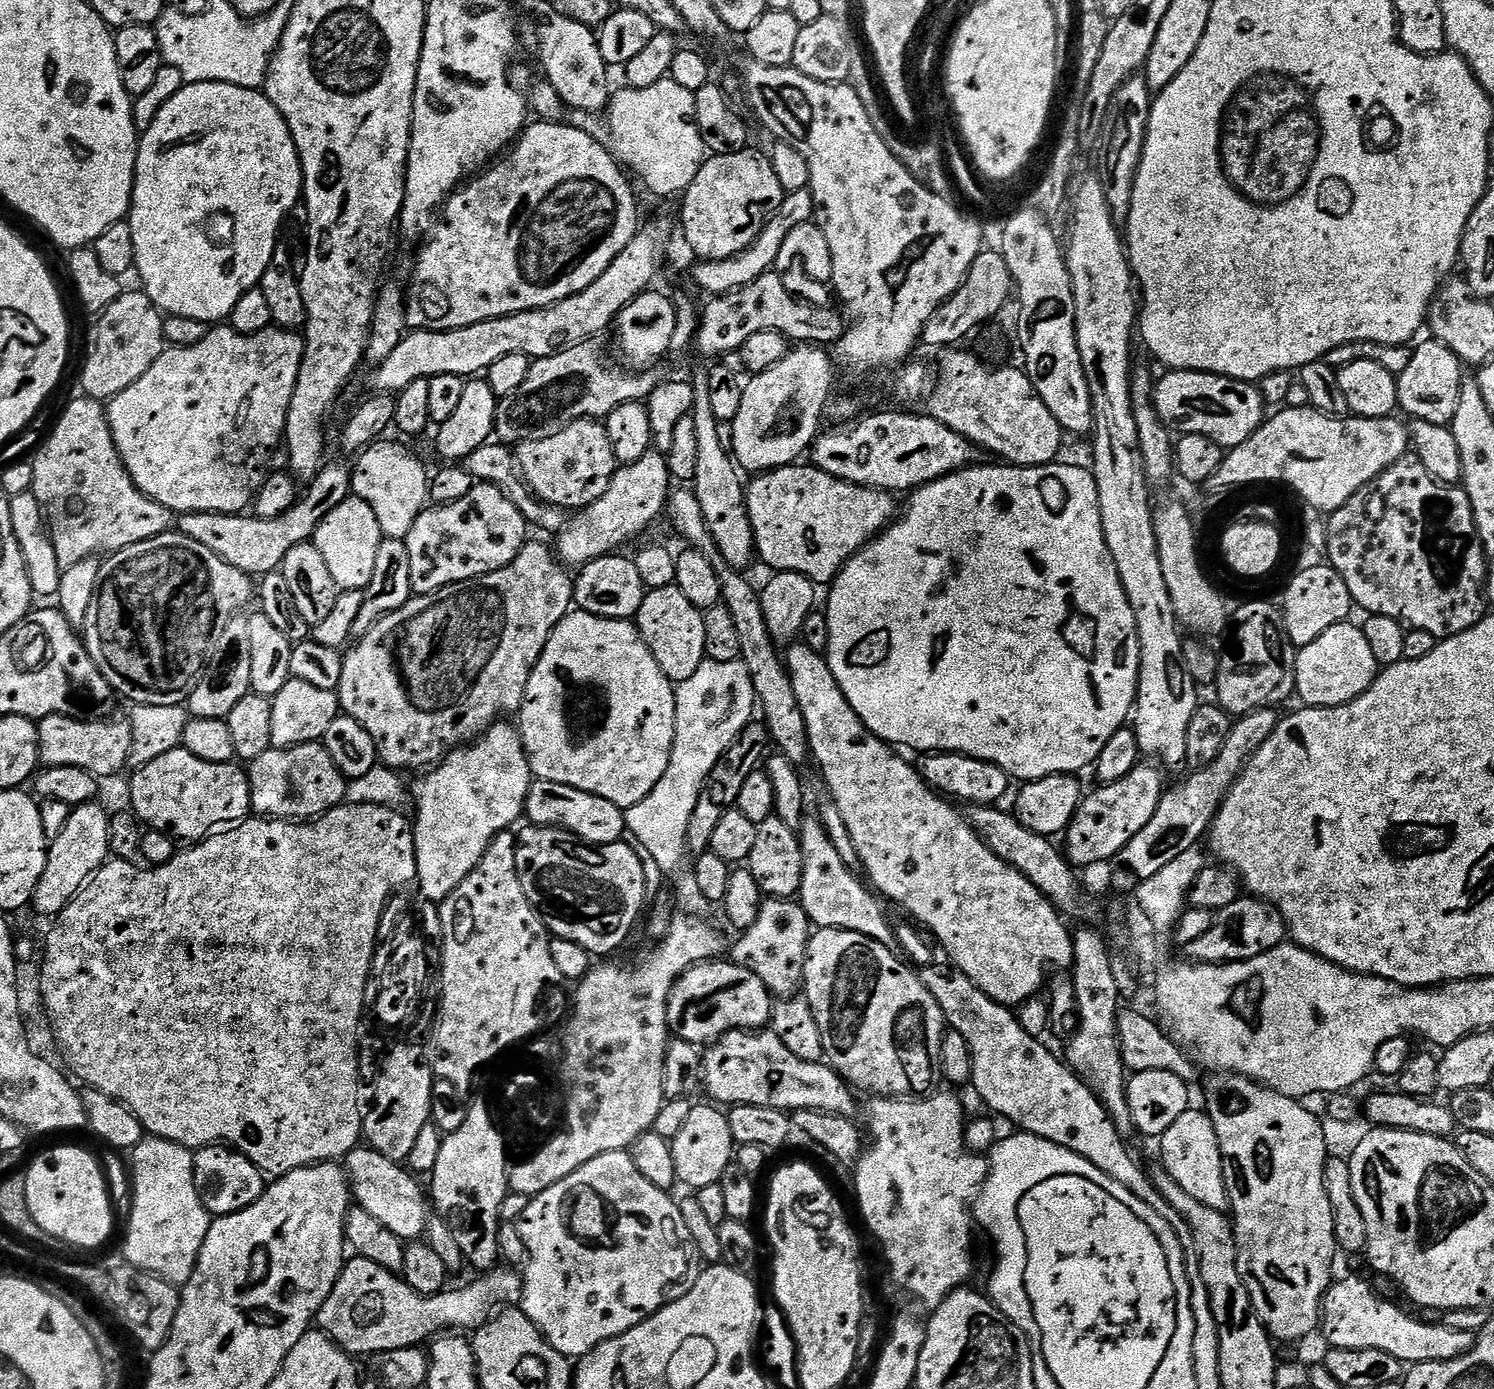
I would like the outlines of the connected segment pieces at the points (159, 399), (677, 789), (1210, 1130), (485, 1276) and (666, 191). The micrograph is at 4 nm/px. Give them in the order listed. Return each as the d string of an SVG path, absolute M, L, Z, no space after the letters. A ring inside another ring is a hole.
M216 326L194 346L185 348L165 347L164 353L122 394L113 396L107 401L106 409L109 428L117 446L117 452L125 464L126 470L133 478L133 482L149 499L168 507L174 514L185 512L235 512L243 513L256 499L256 493L270 475L269 469L264 469L272 460L272 451L281 447L284 439L284 427L290 410L290 398L294 398L294 386L298 382L298 370L302 366L304 357L304 338L299 331L291 328L270 327L258 334L238 334L231 326Z
M706 658L698 670L694 670L694 675L686 678L686 682L675 685L675 689L676 733L670 766L666 766L666 774L662 774L658 786L654 786L654 790L650 790L642 802L625 811L624 826L627 835L632 835L631 839L642 849L643 855L656 863L662 875L668 876L672 883L670 888L674 893L675 907L681 913L703 917L710 905L706 894L702 894L698 886L694 864L690 859L687 824L690 822L690 814L694 814L694 806L698 806L698 794L710 770L714 770L718 758L730 750L745 726L753 723L752 711L757 711L758 701L750 670L746 670L741 659L714 662Z
M1189 1110L1182 1114L1166 1130L1163 1136L1159 1137L1160 1156L1162 1167L1190 1194L1190 1198L1195 1198L1197 1202L1202 1202L1202 1206L1228 1208L1228 1191L1224 1185L1224 1171L1222 1170L1222 1150L1218 1146L1218 1134L1214 1134L1214 1122L1209 1118L1207 1111Z
M353 1255L345 1259L344 1268L340 1272L338 1282L334 1282L334 1290L330 1290L330 1298L316 1313L315 1323L319 1331L325 1332L338 1347L353 1357L372 1356L390 1350L415 1348L431 1341L433 1338L447 1333L449 1330L475 1330L488 1323L498 1310L505 1306L516 1306L521 1303L524 1294L524 1281L521 1273L512 1266L497 1266L485 1271L477 1280L469 1282L465 1288L457 1292L445 1290L436 1296L421 1296L415 1292L397 1273L386 1270L382 1266L370 1262L370 1258Z
M671 78L656 80L654 86L631 87L611 93L605 128L597 113L582 110L571 109L569 123L575 128L584 128L586 124L586 131L591 136L603 137L617 161L633 177L636 175L654 195L679 197L690 182L698 178L698 170L706 159L706 149L694 114L696 94L678 86L678 82Z

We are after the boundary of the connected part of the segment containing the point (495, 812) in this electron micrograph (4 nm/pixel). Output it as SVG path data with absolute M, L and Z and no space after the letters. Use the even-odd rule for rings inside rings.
M497 722L479 737L475 742L469 743L467 746L457 746L443 761L431 770L425 771L424 776L416 784L416 792L414 788L414 804L416 800L416 820L414 816L414 831L416 834L416 879L418 881L418 889L422 894L421 897L425 901L444 901L450 893L459 886L464 879L470 874L470 870L474 870L474 866L478 866L478 862L482 858L482 854L486 854L486 850L490 846L490 842L499 834L499 832L507 832L513 827L512 823L516 819L524 816L524 803L528 797L528 791L533 782L532 767L528 765L528 756L524 752L524 741L520 739L520 730L515 723L504 724L508 722Z

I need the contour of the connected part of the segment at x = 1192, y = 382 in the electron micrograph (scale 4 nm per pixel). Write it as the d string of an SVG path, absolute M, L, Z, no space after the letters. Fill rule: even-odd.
M1168 370L1165 373L1161 380L1159 377L1155 381L1152 402L1160 421L1177 433L1205 436L1227 450L1246 442L1266 419L1266 405L1255 383L1215 376L1212 372Z

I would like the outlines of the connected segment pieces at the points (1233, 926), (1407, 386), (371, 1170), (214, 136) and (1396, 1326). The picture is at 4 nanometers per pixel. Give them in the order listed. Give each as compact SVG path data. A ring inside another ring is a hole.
M1251 894L1241 895L1239 900L1230 902L1221 912L1215 913L1215 920L1206 934L1190 942L1186 947L1187 959L1197 964L1233 964L1239 960L1258 958L1258 954L1266 954L1279 944L1285 943L1288 936L1288 926L1284 923L1282 914L1266 899Z
M1422 340L1412 348L1410 366L1406 366L1406 370L1402 370L1402 374L1396 377L1399 407L1405 408L1412 420L1448 426L1458 410L1460 385L1466 379L1465 373L1460 373L1462 362L1444 345L1443 340Z
M358 1146L346 1157L346 1179L359 1208L370 1213L376 1221L382 1222L386 1230L398 1234L400 1240L416 1242L425 1235L430 1204L425 1189L423 1192L416 1181L419 1179L403 1163L386 1158L370 1147Z
M198 82L197 84L185 83L182 90L178 90L178 94L174 94L174 98L170 98L170 102L166 102L166 106L162 106L162 110L158 110L158 118L154 118L154 122L150 122L150 130L146 130L139 137L138 147L136 150L136 177L134 178L134 186L132 187L132 207L130 215L127 217L128 225L132 228L134 234L134 254L136 255L135 271L140 272L140 280L144 295L151 298L153 304L160 309L161 313L168 316L181 316L182 318L194 318L195 320L203 320L205 322L224 322L231 317L234 306L238 306L238 298L242 298L242 294L246 294L251 288L259 285L262 274L266 274L266 270L270 266L270 262L276 256L278 245L276 239L280 236L280 227L284 224L284 219L288 216L288 211L292 207L299 205L302 200L304 191L304 175L302 174L302 166L298 158L298 150L294 146L294 138L290 134L290 126L286 126L286 118L274 106L274 102L270 102L270 98L264 95L263 91L255 88L243 88L242 86L234 86L226 82Z
M1356 1276L1337 1279L1324 1293L1319 1331L1334 1348L1346 1350L1386 1350L1405 1365L1425 1364L1435 1360L1453 1360L1476 1345L1477 1333L1450 1330L1442 1322L1423 1324L1407 1316L1396 1304L1383 1300L1370 1285Z

